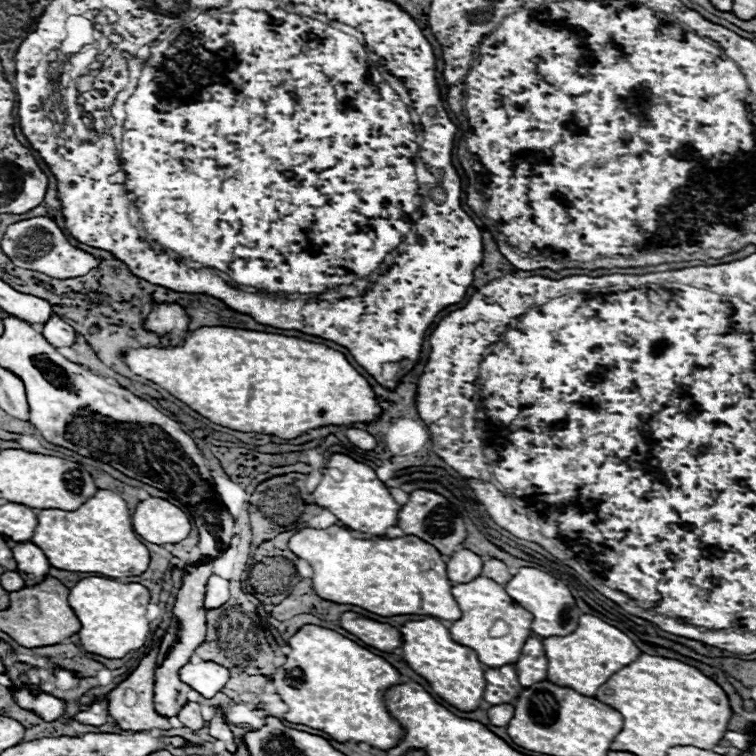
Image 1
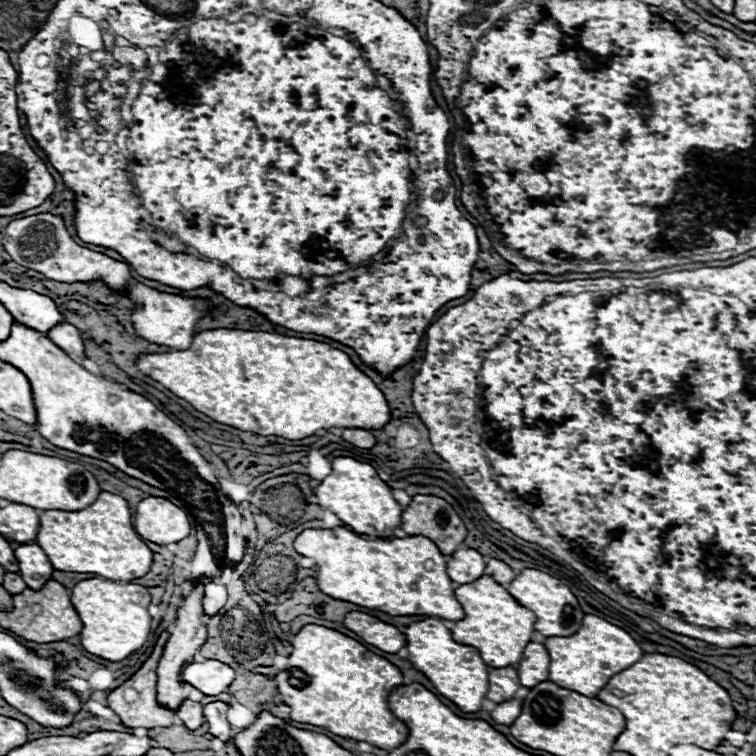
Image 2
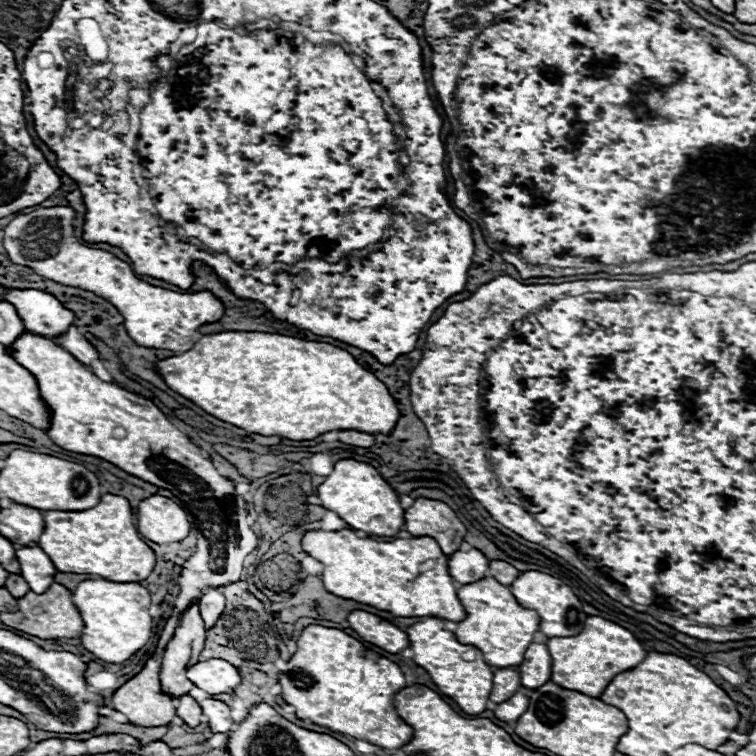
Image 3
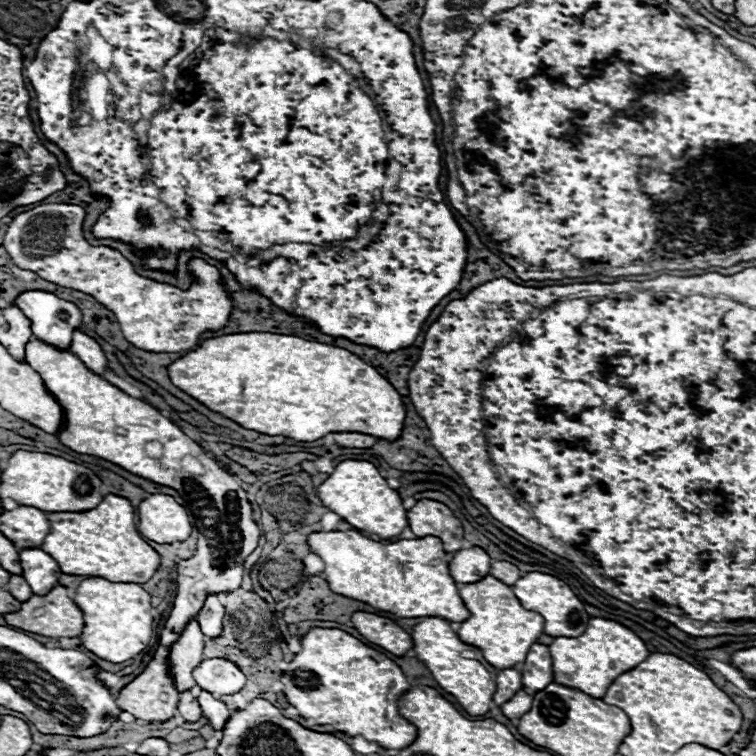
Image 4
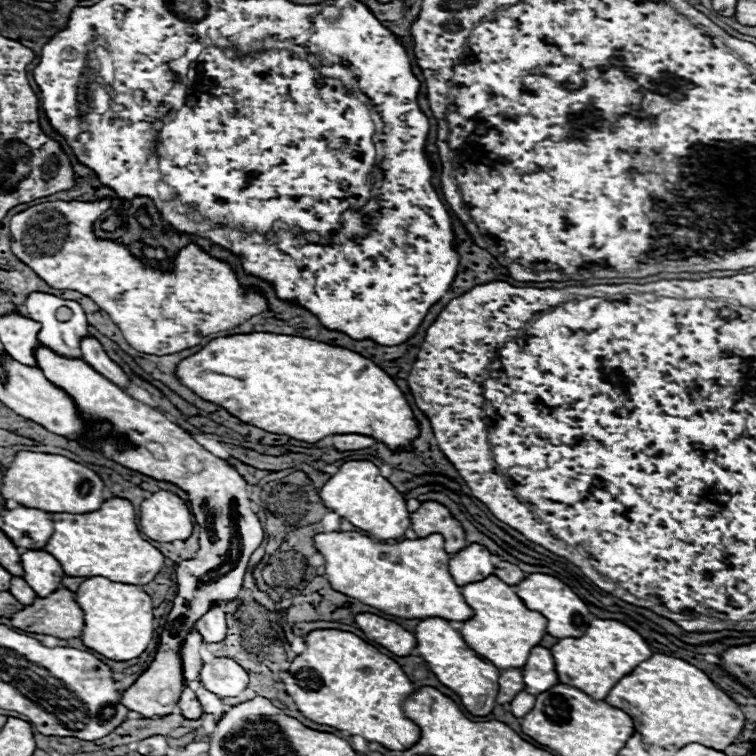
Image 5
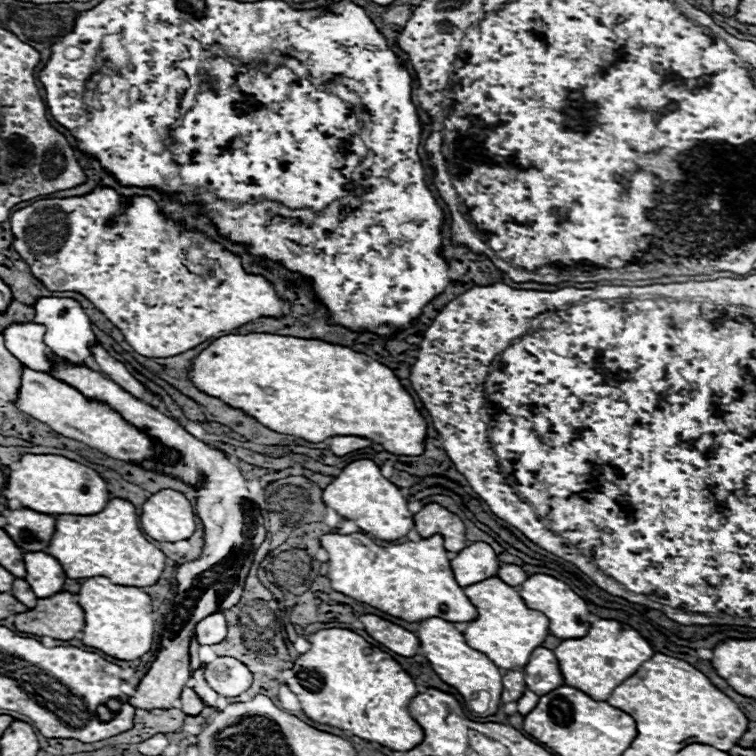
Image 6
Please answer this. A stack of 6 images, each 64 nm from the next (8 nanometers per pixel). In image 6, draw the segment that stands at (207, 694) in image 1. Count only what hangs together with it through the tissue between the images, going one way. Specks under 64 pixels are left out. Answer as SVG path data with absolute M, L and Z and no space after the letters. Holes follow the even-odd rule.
M220 656L206 664L204 678L220 696L240 696L252 684L252 672L240 660L230 656Z

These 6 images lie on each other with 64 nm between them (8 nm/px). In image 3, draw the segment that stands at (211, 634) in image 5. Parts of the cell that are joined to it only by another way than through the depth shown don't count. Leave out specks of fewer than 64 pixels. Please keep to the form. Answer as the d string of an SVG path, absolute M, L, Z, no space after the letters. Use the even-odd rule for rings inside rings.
M208 588L204 592L204 596L200 598L200 614L202 614L202 620L206 624L206 630L220 618L222 610L224 610L224 594L222 594L222 588Z

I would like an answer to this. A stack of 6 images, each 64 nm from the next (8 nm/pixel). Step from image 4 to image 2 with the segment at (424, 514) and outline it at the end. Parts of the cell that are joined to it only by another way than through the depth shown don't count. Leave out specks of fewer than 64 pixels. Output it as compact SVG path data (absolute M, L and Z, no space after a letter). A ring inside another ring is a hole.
M416 494L402 510L400 528L412 536L432 540L442 554L450 556L466 538L466 526L456 510L438 496Z

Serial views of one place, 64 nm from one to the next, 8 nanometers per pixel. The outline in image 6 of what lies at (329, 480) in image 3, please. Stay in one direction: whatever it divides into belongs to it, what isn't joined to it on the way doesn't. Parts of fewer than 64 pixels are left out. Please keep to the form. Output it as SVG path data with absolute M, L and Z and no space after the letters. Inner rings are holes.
M356 460L342 468L338 476L324 488L322 500L328 508L336 510L346 520L356 522L360 530L374 536L376 540L392 542L408 534L414 528L412 512L408 510L408 500L402 496L400 488L380 474L380 468L372 460Z

